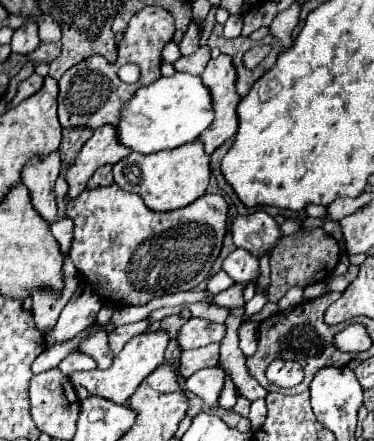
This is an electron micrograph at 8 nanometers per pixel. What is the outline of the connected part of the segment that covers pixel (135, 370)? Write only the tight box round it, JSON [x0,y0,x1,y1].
[69,329,171,405]

